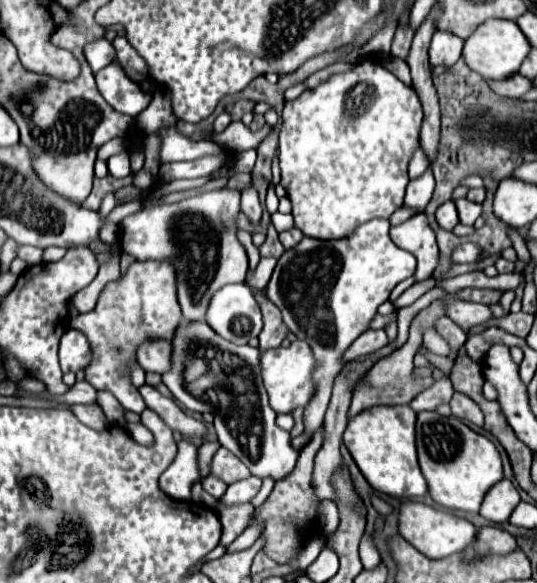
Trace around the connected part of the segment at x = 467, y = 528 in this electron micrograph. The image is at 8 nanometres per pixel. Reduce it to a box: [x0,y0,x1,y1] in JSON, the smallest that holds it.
[400,501,478,559]

